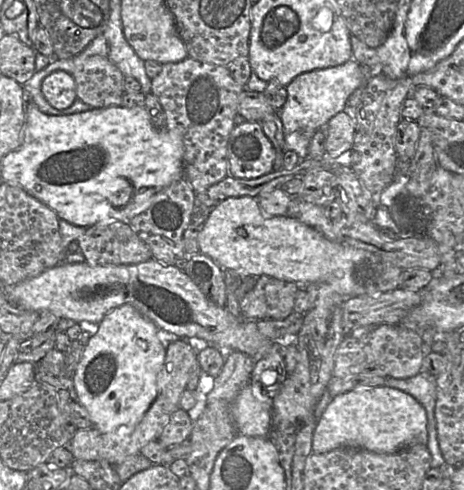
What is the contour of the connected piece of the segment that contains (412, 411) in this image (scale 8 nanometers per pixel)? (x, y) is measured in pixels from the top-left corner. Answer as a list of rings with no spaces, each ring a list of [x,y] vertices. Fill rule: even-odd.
[[[388,386],[356,387],[335,396],[317,421],[312,437],[312,453],[322,454],[348,447],[374,453],[394,453],[402,448],[428,443],[427,415],[424,407],[410,394]]]

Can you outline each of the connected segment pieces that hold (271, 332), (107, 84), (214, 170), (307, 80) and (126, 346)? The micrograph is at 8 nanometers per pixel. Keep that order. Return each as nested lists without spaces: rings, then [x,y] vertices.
[[[293,312],[281,320],[258,320],[259,332],[266,338],[285,348],[287,345],[297,345],[297,333],[303,324],[303,315]]]
[[[100,55],[87,57],[85,60],[74,61],[72,76],[76,82],[77,98],[93,109],[109,106],[120,106],[124,95],[124,75],[109,59]]]
[[[189,56],[179,62],[162,64],[160,73],[152,79],[151,92],[164,110],[166,129],[177,131],[183,142],[183,176],[196,194],[206,191],[229,175],[228,141],[238,114],[239,96],[245,89],[246,86],[239,85],[233,79],[228,67],[200,62]]]
[[[354,59],[333,67],[301,73],[287,86],[287,99],[278,112],[284,128],[286,150],[292,150],[301,159],[308,157],[310,141],[316,131],[325,127],[337,113],[347,109],[350,95],[364,84],[364,69]]]
[[[124,304],[120,307],[117,307],[103,317],[101,323],[98,326],[97,332],[89,338],[82,358],[73,374],[73,383],[79,401],[81,405],[87,410],[94,428],[102,433],[108,433],[117,430],[119,426],[134,426],[136,423],[138,424],[139,420],[145,413],[151,414],[154,412],[154,414],[157,414],[155,418],[158,418],[158,416],[161,415],[159,414],[160,408],[162,408],[160,407],[160,404],[163,404],[165,400],[163,400],[163,392],[158,391],[158,375],[164,363],[165,355],[166,348],[162,342],[162,332],[160,332],[160,329],[130,304]]]

